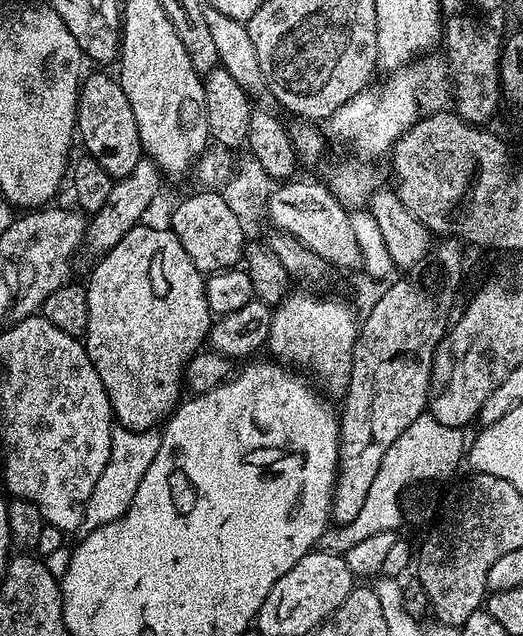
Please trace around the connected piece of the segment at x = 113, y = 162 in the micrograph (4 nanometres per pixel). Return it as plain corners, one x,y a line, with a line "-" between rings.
96,69
93,75
85,74
80,85
80,101
76,112
78,139
79,142
80,139
84,142
83,150
92,155
94,161
98,161
98,165
102,165
102,169
106,169
106,173
110,173
114,181
119,181
133,172
134,165
138,165
142,157
142,148
138,137
138,125
134,121
134,109
130,109
130,101
126,101
126,93
122,93
119,82
113,76
111,79
100,71
103,70

